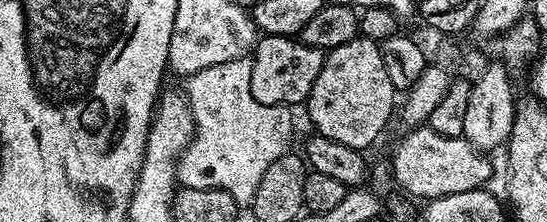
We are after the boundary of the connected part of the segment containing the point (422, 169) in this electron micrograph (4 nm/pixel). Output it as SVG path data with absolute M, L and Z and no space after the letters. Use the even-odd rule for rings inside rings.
M423 124L405 131L407 134L394 150L394 178L410 194L421 200L452 196L456 192L481 190L490 178L490 162L483 151L463 137L440 136L440 132Z

